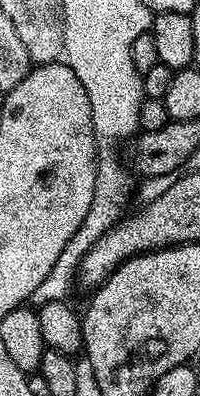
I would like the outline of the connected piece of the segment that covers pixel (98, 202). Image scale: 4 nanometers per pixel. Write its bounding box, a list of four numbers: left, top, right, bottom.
[31,149,135,308]

